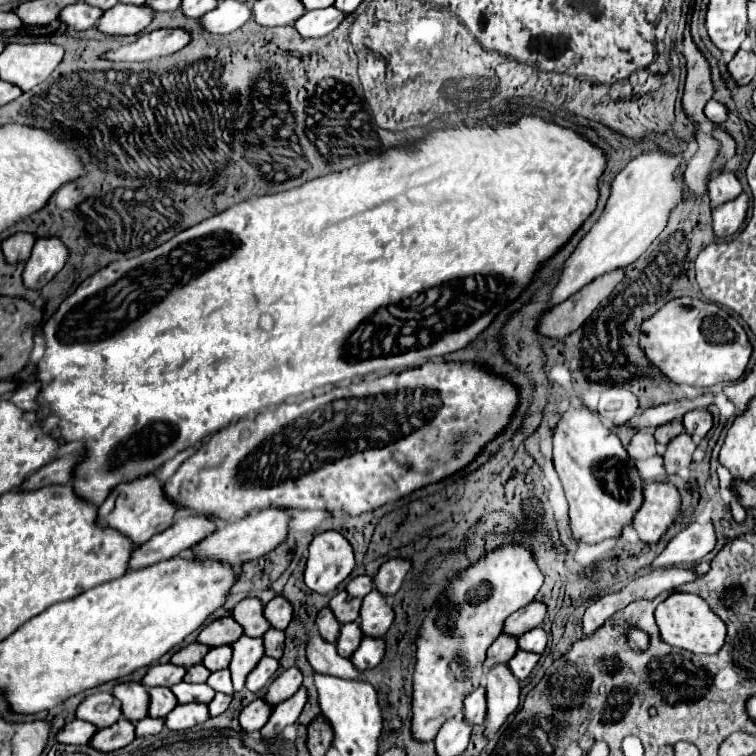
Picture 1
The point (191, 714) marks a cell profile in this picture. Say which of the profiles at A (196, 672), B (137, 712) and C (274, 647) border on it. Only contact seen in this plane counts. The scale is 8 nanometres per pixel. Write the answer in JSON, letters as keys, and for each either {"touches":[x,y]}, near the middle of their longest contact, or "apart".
{"A":"apart","B":"apart","C":"apart"}

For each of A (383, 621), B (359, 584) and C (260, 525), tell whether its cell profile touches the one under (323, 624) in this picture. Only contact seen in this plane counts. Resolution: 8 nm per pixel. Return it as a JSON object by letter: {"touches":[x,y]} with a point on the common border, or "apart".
{"A":"apart","B":"apart","C":"apart"}

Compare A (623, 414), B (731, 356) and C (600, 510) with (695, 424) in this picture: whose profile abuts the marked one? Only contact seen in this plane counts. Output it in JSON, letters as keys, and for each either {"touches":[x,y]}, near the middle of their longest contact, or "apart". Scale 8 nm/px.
{"A":"apart","B":"apart","C":"apart"}

